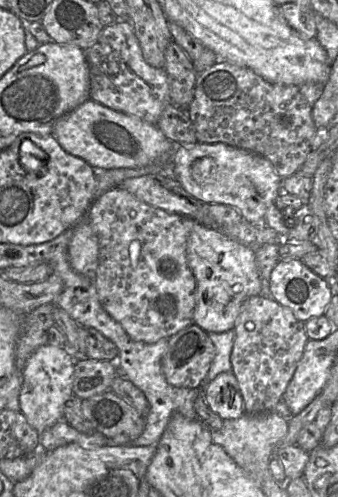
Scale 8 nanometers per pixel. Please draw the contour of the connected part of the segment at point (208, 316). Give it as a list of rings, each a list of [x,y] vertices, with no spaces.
[[[196,223],[187,242],[187,260],[196,282],[193,323],[207,333],[234,330],[245,300],[262,295],[255,249],[226,237],[218,230]]]

